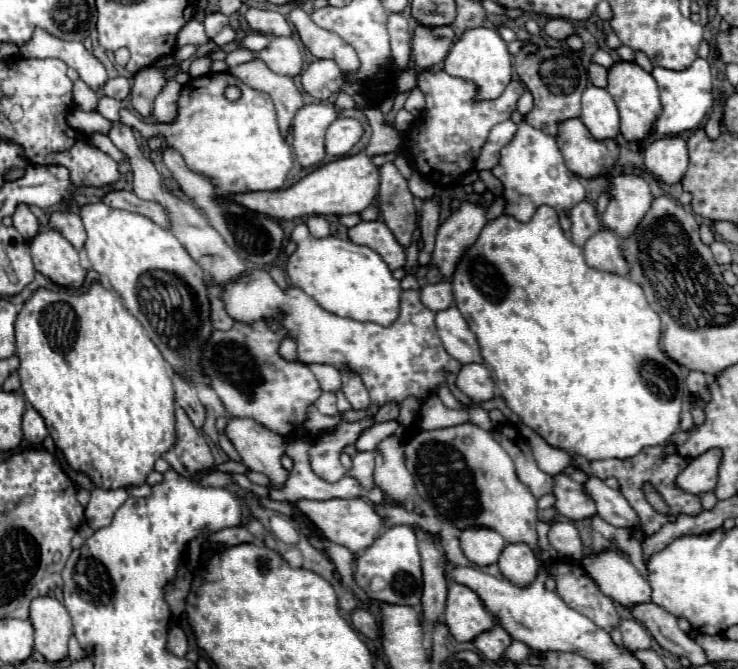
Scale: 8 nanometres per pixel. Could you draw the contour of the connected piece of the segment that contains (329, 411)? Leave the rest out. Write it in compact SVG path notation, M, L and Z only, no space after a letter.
M322 393L320 399L318 399L314 405L316 405L316 409L318 409L320 413L324 413L324 415L336 415L336 413L338 413L334 393Z

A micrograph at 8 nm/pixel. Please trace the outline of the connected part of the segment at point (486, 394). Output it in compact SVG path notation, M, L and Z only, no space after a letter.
M482 363L462 365L458 379L456 379L456 387L464 395L468 395L474 403L488 401L496 393L496 383L494 383L492 371Z

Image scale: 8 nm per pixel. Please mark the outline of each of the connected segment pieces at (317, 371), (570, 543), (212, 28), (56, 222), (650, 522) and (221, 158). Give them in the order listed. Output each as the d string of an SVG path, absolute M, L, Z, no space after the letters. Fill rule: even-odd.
M312 363L312 365L308 365L308 369L316 375L322 391L338 391L340 389L340 373L336 367Z
M570 521L552 523L550 533L548 533L548 541L550 541L550 545L558 551L558 557L560 557L560 559L580 561L580 559L584 557L578 529L576 529L574 523L570 523Z
M210 13L204 19L204 27L206 27L206 33L208 33L210 39L214 35L218 35L222 31L222 27L226 27L226 25L228 25L228 17L222 15L222 13Z
M56 211L56 213L52 213L50 223L46 225L46 229L58 229L64 235L64 239L68 239L72 243L72 247L76 251L84 249L84 239L88 235L84 231L82 219L76 213L72 213L72 211Z
M660 445L660 447L646 447L642 449L636 457L632 459L606 459L606 461L592 461L592 473L598 477L598 479L606 479L606 477L616 477L618 483L620 483L620 491L624 493L624 497L628 499L628 503L634 507L634 511L640 515L640 521L642 521L642 527L644 527L644 533L646 535L652 535L656 533L662 525L666 525L670 521L670 515L680 515L680 513L688 513L688 515L696 515L702 511L702 505L700 505L700 497L698 495L688 495L684 493L682 489L678 489L674 485L674 479L676 475L686 467L686 461L676 455L674 447L672 445ZM644 483L650 483L654 485L654 489L662 495L662 499L666 501L668 505L668 513L660 513L656 511L648 499L646 499L646 493L644 493Z
M208 73L198 79L190 79L178 99L178 117L172 125L150 124L138 119L132 111L122 109L118 121L104 119L98 111L74 109L68 115L68 125L84 135L102 133L116 125L137 129L143 138L162 135L168 147L176 149L186 165L204 177L208 177L222 193L250 193L250 191L278 191L289 187L288 171L292 169L292 149L284 141L276 125L276 111L270 95L240 83L230 73ZM226 85L236 85L242 97L236 103L224 99L222 91Z

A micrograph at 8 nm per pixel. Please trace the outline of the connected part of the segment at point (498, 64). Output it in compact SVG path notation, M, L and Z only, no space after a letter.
M478 27L478 29L468 29L450 49L446 61L444 61L444 71L448 71L454 77L460 77L464 81L476 83L478 91L476 91L476 101L484 101L484 99L498 99L506 85L512 79L512 61L510 61L510 53L506 43L502 41L502 37L498 35L498 31L494 29L486 29L486 27Z

